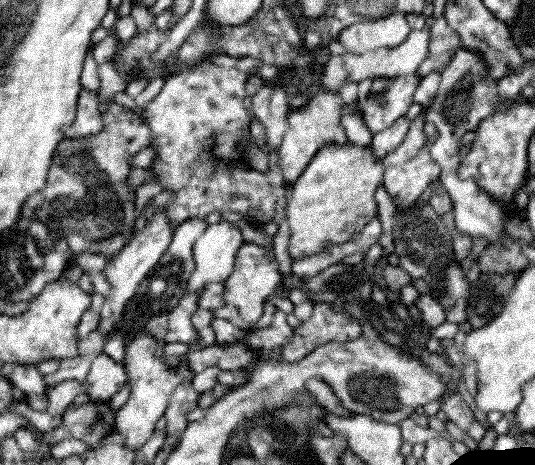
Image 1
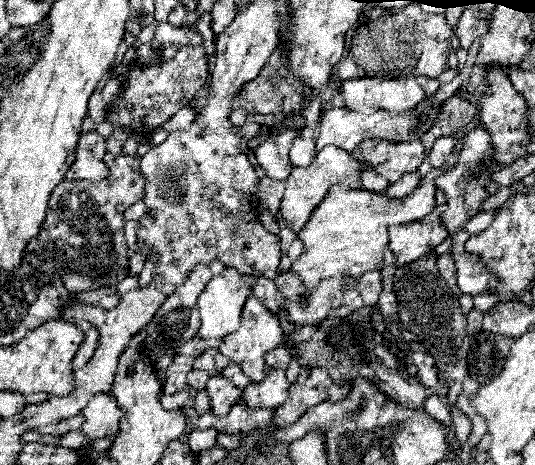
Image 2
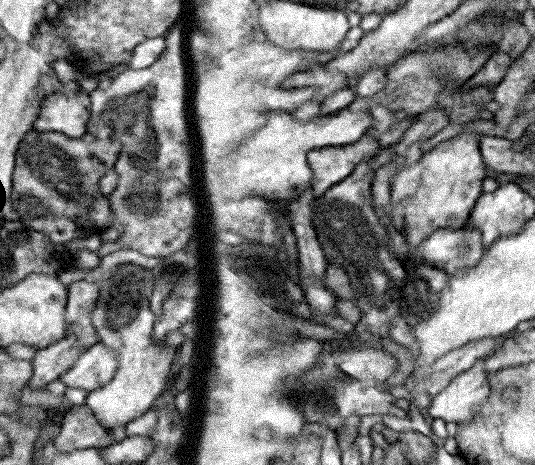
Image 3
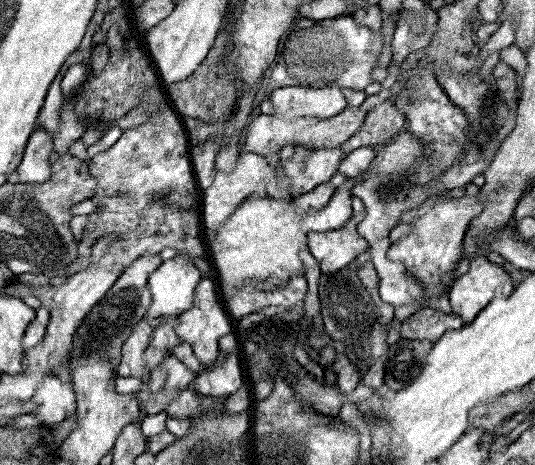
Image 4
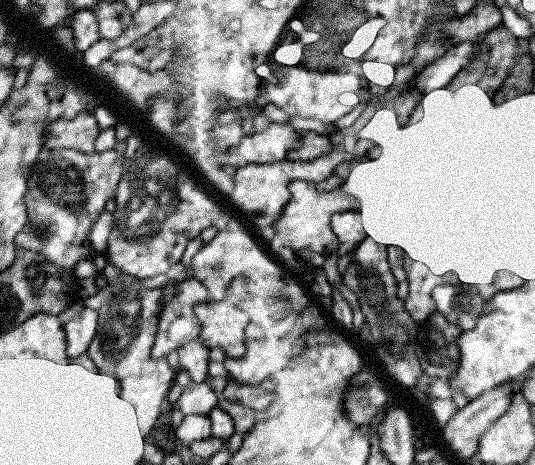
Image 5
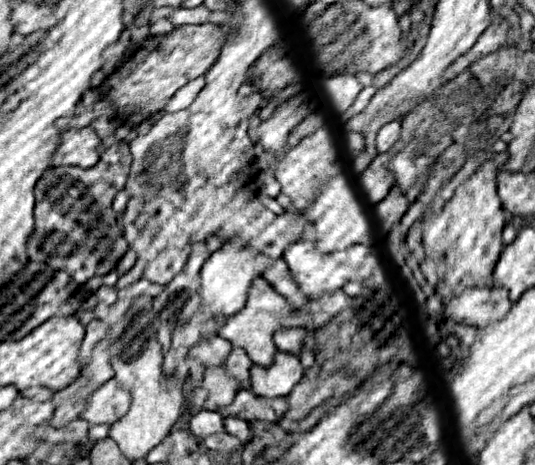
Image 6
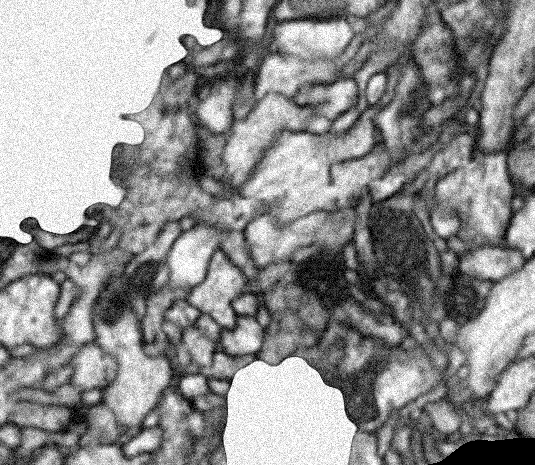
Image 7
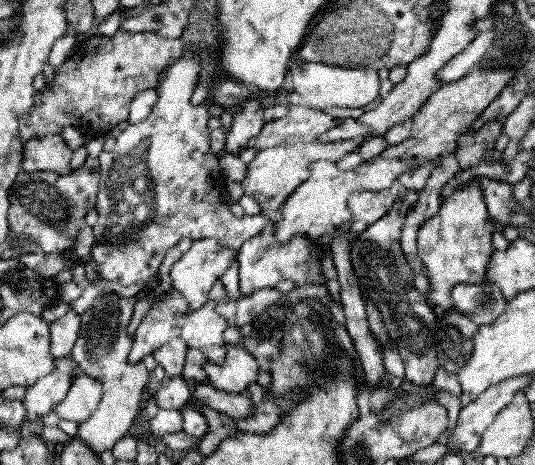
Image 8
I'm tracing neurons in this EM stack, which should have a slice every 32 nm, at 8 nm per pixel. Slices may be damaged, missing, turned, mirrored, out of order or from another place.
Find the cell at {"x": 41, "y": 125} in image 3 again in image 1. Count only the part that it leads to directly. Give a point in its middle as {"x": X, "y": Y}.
{"x": 88, "y": 123}

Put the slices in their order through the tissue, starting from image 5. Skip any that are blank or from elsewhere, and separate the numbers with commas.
5, 8, 3, 6, 7, 2, 4, 1

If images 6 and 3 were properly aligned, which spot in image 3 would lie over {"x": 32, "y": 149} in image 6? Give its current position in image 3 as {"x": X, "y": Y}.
{"x": 17, "y": 108}

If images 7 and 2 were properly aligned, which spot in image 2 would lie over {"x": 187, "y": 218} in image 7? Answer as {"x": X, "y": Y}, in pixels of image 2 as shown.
{"x": 219, "y": 260}

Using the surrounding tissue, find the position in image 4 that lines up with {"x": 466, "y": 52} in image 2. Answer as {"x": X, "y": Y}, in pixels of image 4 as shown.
{"x": 399, "y": 67}

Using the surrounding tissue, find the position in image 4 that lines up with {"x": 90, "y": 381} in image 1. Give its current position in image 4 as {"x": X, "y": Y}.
{"x": 35, "y": 402}

